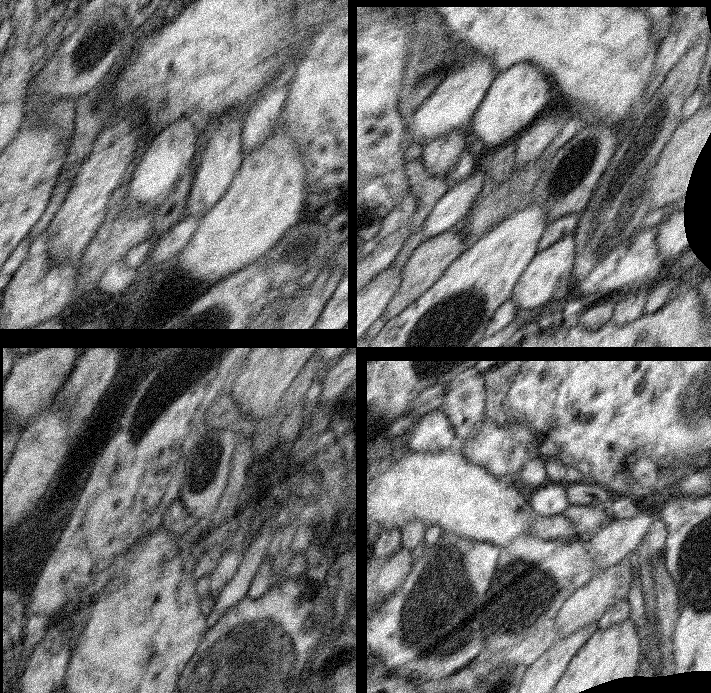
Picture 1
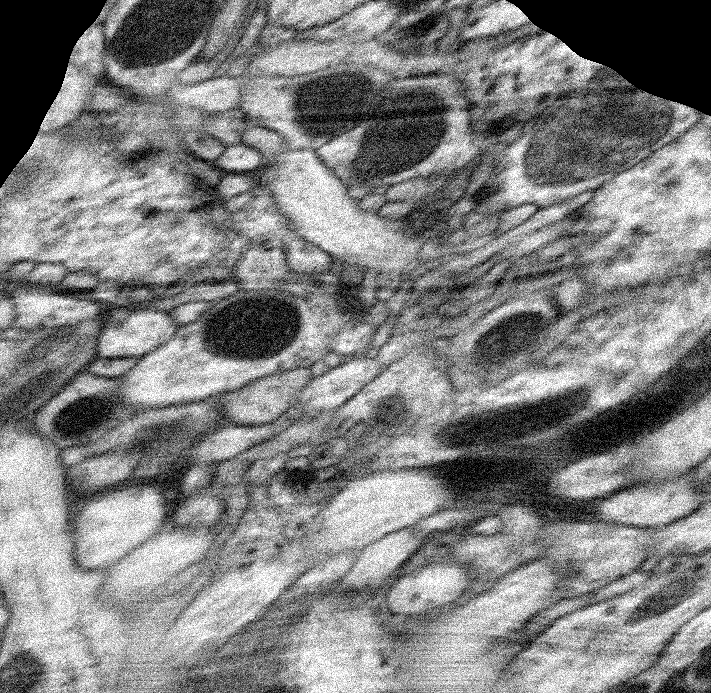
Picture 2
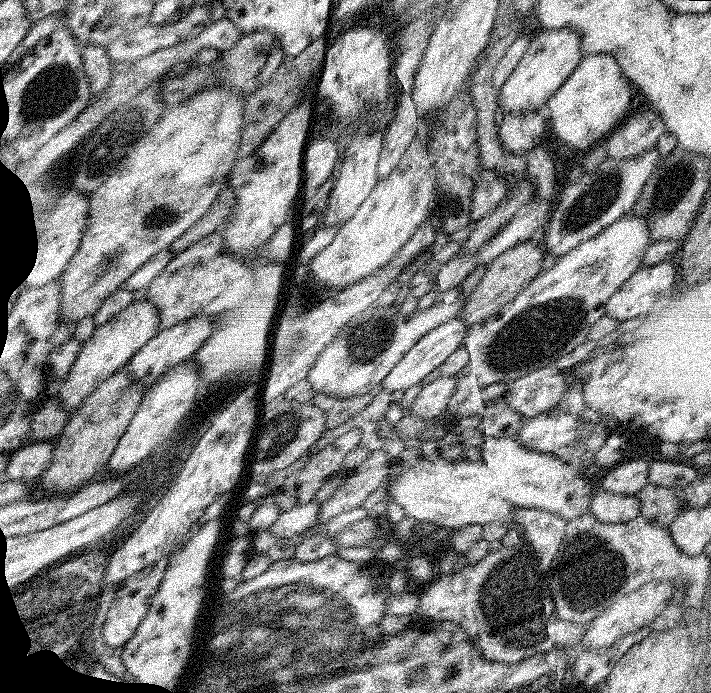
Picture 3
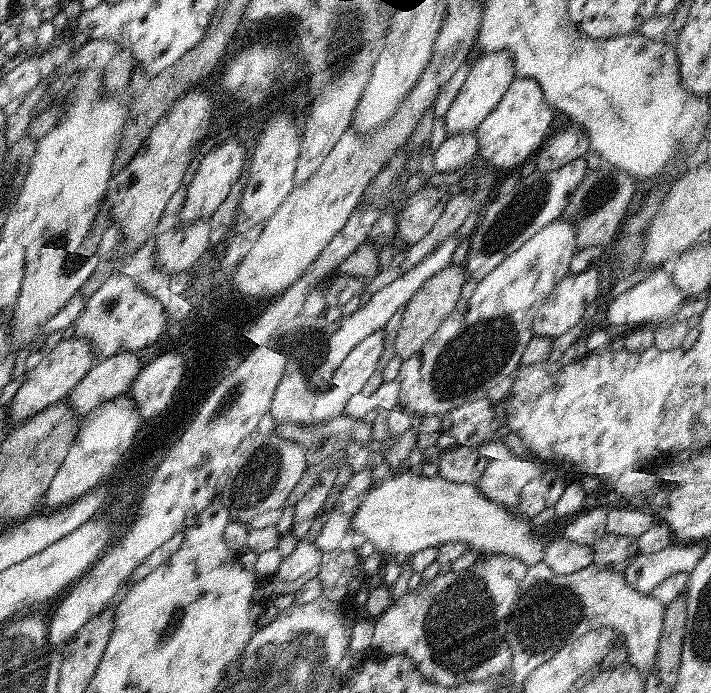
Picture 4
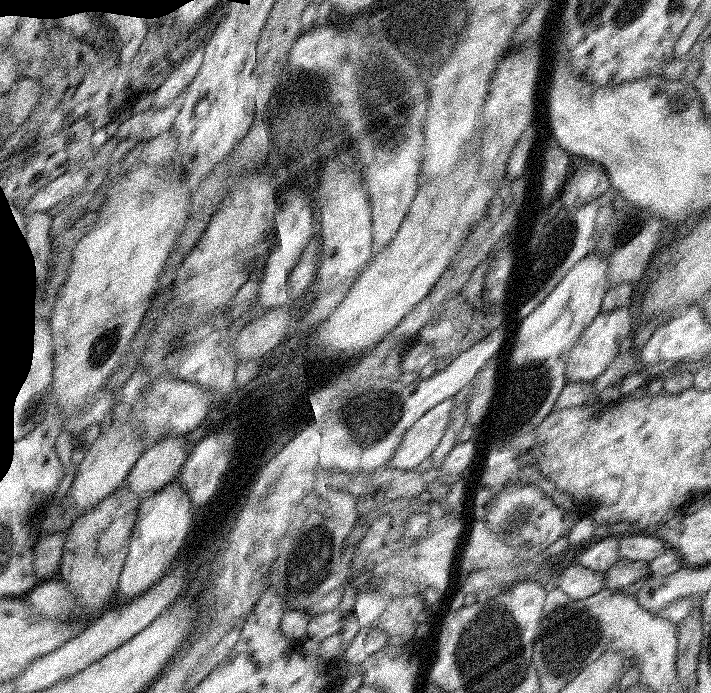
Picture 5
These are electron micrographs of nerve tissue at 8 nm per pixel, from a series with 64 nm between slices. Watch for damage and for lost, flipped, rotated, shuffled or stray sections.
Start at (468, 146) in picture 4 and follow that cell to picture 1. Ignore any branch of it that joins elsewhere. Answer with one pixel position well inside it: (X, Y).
(440, 157)

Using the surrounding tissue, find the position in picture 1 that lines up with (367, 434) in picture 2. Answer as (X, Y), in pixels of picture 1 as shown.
(299, 277)

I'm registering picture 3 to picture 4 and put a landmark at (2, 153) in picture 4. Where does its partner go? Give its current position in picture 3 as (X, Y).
(111, 110)

